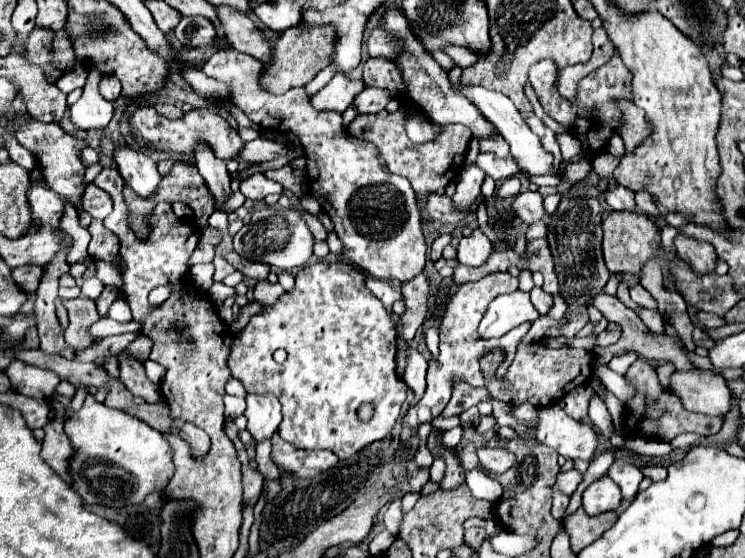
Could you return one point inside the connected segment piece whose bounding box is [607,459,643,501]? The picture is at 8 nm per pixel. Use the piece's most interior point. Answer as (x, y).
(627, 476)

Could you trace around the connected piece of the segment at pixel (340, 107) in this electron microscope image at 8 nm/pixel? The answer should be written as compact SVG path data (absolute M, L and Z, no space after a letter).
M337 73L319 93L311 95L311 105L321 109L331 109L343 113L347 105L365 89L365 83L361 79L351 79L347 75Z

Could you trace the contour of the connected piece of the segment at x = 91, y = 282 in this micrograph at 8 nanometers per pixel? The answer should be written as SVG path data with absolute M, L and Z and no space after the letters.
M91 277L91 279L87 279L83 285L81 285L81 293L85 295L85 297L91 297L91 299L97 299L99 295L101 295L101 291L103 291L103 283L97 279L97 277Z

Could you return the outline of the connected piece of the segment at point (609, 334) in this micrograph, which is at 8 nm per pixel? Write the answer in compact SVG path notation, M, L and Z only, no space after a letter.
M609 323L607 329L597 337L599 341L599 347L607 347L611 343L615 343L619 339L619 327L615 327L615 323Z

